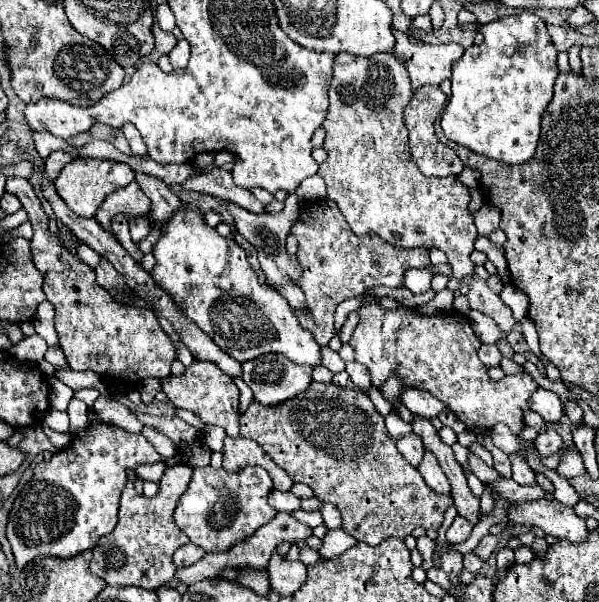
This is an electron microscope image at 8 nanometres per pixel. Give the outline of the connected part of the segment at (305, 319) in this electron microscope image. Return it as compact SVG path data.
M330 199L306 203L300 221L292 227L292 235L298 239L296 259L302 267L298 285L306 295L308 309L306 313L296 311L296 317L320 345L328 345L328 341L334 337L334 311L340 301L362 295L366 289L376 285L402 287L402 275L406 269L430 267L428 251L422 247L396 249L378 235L356 237Z

